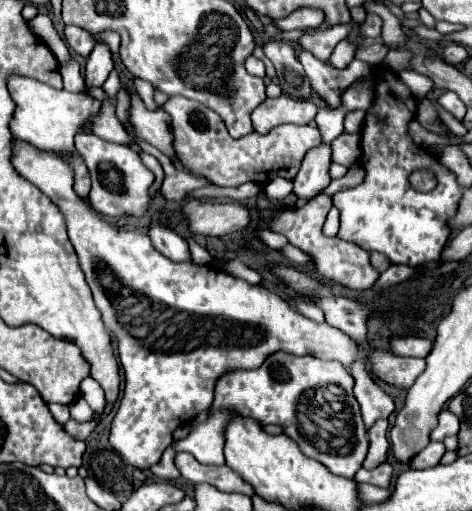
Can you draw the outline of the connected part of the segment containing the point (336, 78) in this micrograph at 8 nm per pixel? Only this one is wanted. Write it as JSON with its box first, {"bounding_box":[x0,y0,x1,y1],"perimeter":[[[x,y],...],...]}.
{"bounding_box":[297,50,373,106],"perimeter":[[[301,50],[297,58],[303,64],[305,74],[311,80],[311,86],[329,106],[339,106],[341,92],[349,88],[355,80],[369,76],[373,72],[373,68],[361,60],[353,60],[345,68],[345,72],[341,72],[329,62],[321,62],[319,58],[315,58],[309,50]]]}

